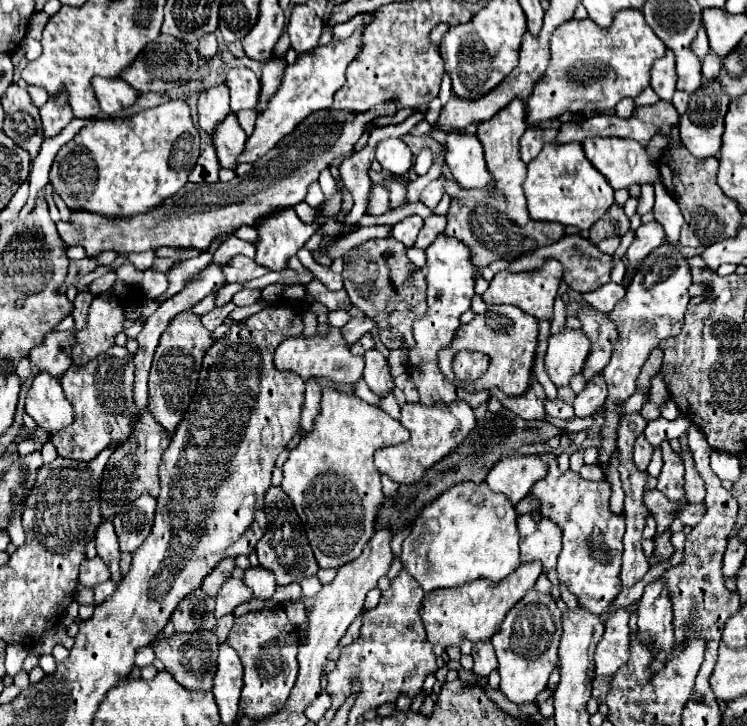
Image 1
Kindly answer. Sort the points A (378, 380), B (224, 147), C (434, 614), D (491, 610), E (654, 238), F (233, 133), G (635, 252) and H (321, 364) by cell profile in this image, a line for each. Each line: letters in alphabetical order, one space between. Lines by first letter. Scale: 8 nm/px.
A
B F
C D
E G
H

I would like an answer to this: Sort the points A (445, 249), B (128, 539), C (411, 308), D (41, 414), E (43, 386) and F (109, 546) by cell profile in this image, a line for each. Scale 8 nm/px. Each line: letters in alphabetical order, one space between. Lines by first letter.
A
B
C
D E
F

